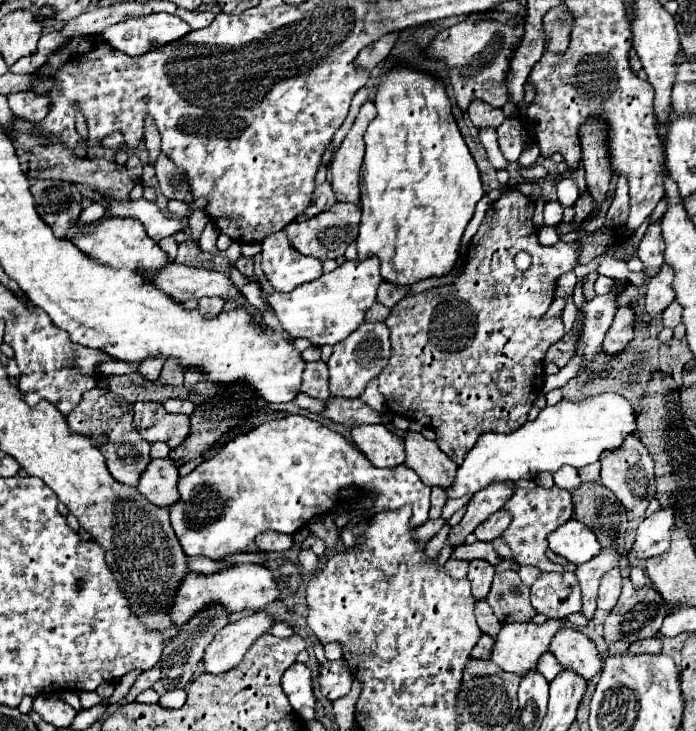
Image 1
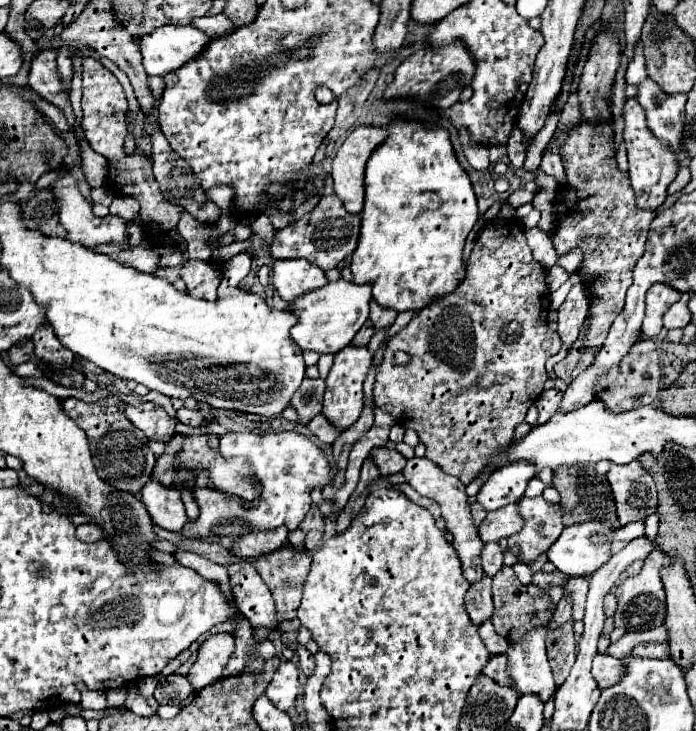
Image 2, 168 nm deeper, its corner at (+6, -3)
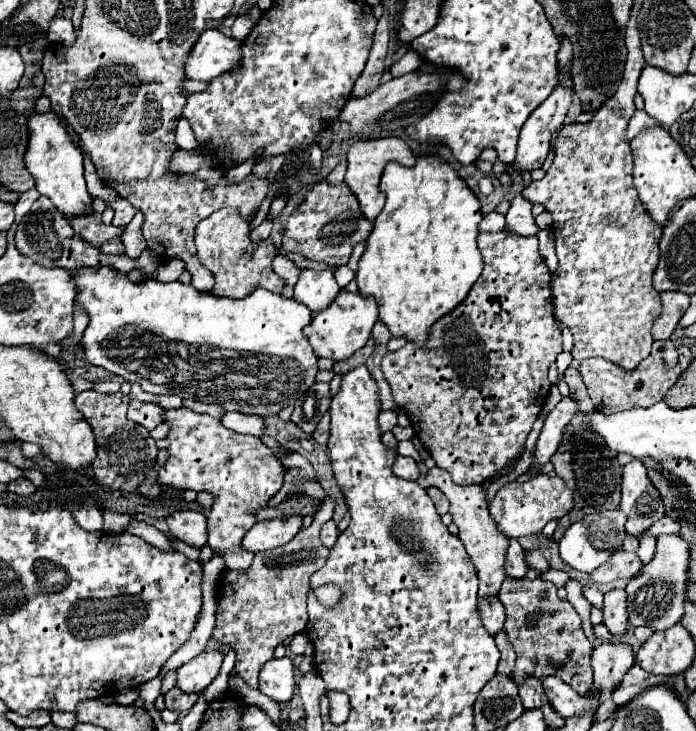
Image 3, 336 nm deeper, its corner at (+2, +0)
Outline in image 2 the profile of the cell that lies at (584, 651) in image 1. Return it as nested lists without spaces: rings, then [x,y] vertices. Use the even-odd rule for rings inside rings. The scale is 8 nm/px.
[[[596,654],[594,664],[592,664],[592,674],[598,682],[598,686],[610,688],[614,686],[614,682],[618,682],[618,678],[622,678],[622,674],[626,674],[626,670],[622,670],[622,662],[618,658],[606,656],[606,654]]]

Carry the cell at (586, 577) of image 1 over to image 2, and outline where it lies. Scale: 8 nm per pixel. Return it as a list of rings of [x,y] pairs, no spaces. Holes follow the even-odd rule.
[[[632,522],[632,524],[626,524],[624,528],[616,528],[614,532],[614,542],[612,542],[612,552],[616,554],[618,550],[622,550],[628,542],[632,542],[634,538],[642,536],[644,534],[644,522]]]

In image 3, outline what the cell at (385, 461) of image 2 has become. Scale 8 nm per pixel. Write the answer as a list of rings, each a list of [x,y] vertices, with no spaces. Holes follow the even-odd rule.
[[[402,455],[396,457],[396,461],[392,465],[392,471],[394,471],[394,475],[410,479],[410,481],[418,479],[418,475],[420,475],[420,471],[416,467],[416,461],[412,457],[402,457]]]

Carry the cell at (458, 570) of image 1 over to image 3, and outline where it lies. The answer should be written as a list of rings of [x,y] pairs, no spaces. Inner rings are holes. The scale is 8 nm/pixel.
[[[434,467],[426,473],[426,483],[432,487],[438,487],[446,495],[446,499],[450,501],[450,515],[460,531],[458,537],[464,543],[468,555],[472,557],[478,579],[480,579],[478,595],[480,597],[498,595],[498,587],[502,585],[502,579],[506,579],[504,555],[508,549],[508,537],[500,535],[500,531],[494,527],[494,521],[490,521],[484,489],[480,485],[456,485],[456,483],[452,483],[450,475],[446,475],[446,471],[442,471],[438,467]]]

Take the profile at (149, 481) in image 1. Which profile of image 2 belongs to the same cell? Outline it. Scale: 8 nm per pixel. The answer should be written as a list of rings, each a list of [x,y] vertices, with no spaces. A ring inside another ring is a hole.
[[[148,482],[142,488],[142,502],[152,518],[152,522],[170,532],[182,532],[182,526],[188,522],[184,512],[184,504],[180,500],[180,492],[174,488],[166,488],[158,482]]]

